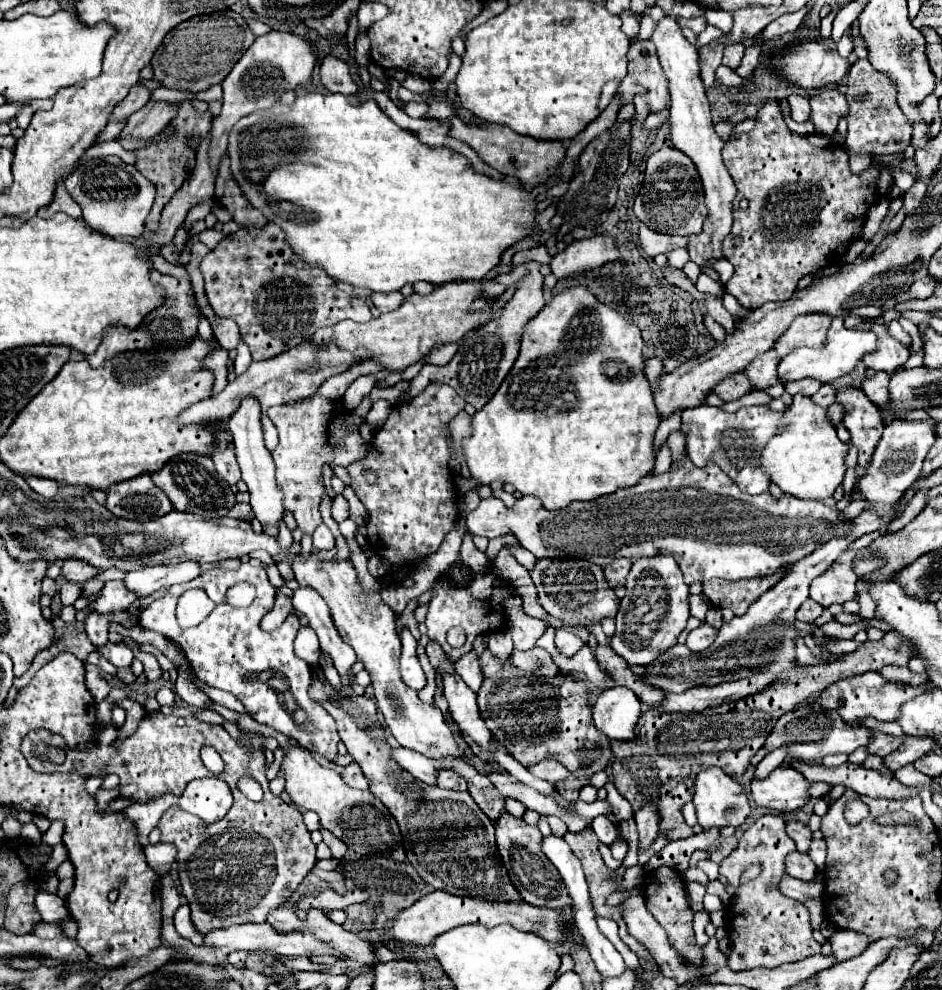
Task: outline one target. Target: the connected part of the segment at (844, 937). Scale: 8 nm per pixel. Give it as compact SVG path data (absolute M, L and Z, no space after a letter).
M837 929L829 939L831 939L833 955L837 961L847 961L851 957L861 955L871 943L867 935L857 933L857 931L843 931L843 929Z

